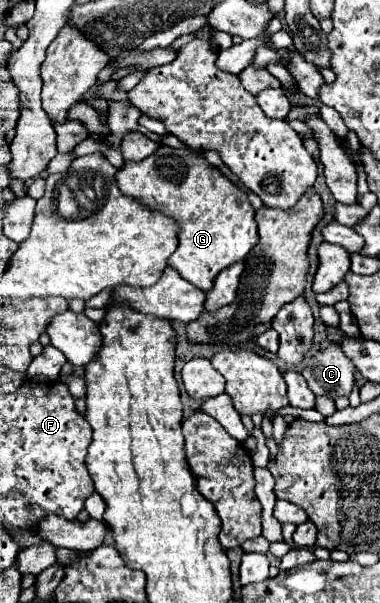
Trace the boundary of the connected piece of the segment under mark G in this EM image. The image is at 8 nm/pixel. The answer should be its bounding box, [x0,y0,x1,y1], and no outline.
[116,146,258,292]

